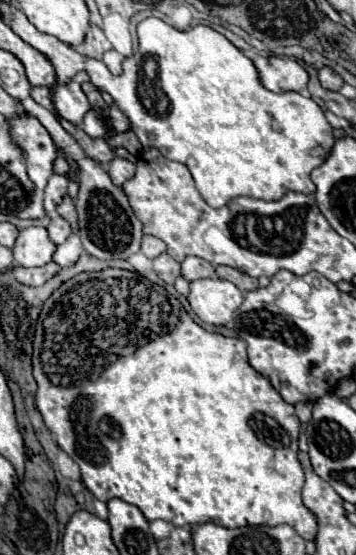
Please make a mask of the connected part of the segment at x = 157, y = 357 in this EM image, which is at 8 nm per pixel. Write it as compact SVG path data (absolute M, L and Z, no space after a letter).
M110 267L110 269L102 269L102 271L90 271L90 273L78 273L76 277L68 279L66 283L62 283L50 297L48 301L44 303L42 307L42 313L40 313L40 319L38 319L38 327L36 327L36 335L34 335L34 379L38 383L38 391L36 391L36 405L38 405L38 411L42 413L44 417L44 423L46 427L56 435L56 443L80 465L80 473L82 473L82 481L84 485L100 499L100 501L108 501L112 497L118 497L126 503L132 503L136 505L144 517L148 521L154 521L154 519L164 519L164 521L170 521L174 523L176 527L180 525L200 525L200 523L216 523L216 525L222 525L222 527L242 527L242 525L278 525L278 523L286 523L290 527L294 527L304 539L314 539L316 537L316 517L304 507L302 503L302 497L300 497L300 491L302 491L302 485L304 485L304 471L302 471L302 465L298 461L298 433L300 433L300 419L294 411L294 405L286 403L280 393L272 387L270 379L262 373L258 373L250 363L248 363L248 357L246 357L246 343L240 339L240 337L224 337L220 333L212 333L212 331L206 331L204 327L200 327L198 323L192 321L192 317L184 311L182 303L172 295L168 293L164 287L162 287L162 293L158 291L158 287L150 281L146 281L142 275L138 275L136 271L128 271L128 269L116 269L116 267Z

